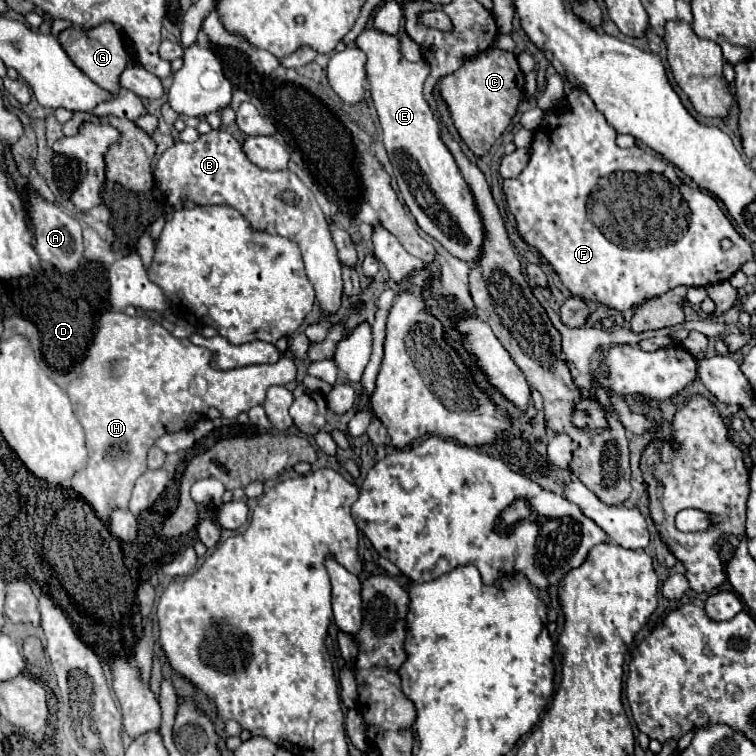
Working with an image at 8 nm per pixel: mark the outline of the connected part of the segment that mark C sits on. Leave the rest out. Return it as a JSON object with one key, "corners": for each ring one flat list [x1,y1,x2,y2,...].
{"corners":[[487,49,483,53,479,53,477,57,469,59,461,69,457,69,451,75,445,75,441,79,441,95,445,99,445,103,449,105,451,117,455,121,455,127,459,131,459,135,463,137,463,141,469,145,469,149,479,157,485,155,491,145,501,137,501,133,511,125,513,115,519,109,521,97,525,91,525,75,515,59,513,53,509,51,501,51,501,49]]}

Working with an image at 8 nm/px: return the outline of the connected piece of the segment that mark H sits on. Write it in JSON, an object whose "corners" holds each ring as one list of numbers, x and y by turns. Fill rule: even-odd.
{"corners":[[105,311,101,315,99,329,81,365,81,377,87,379,87,385,69,389,75,415,85,429,89,449,87,465,71,477,71,487,93,507,99,519,109,521,115,509,127,511,133,485,147,471,147,451,161,435,193,429,195,423,207,415,209,407,217,407,223,417,233,419,239,413,261,405,267,387,287,385,295,379,293,359,285,359,285,355,273,365,247,365,231,371,213,369,209,359,209,349,197,347,189,339,175,339,167,329,151,323,147,317,129,317,115,311]]}

